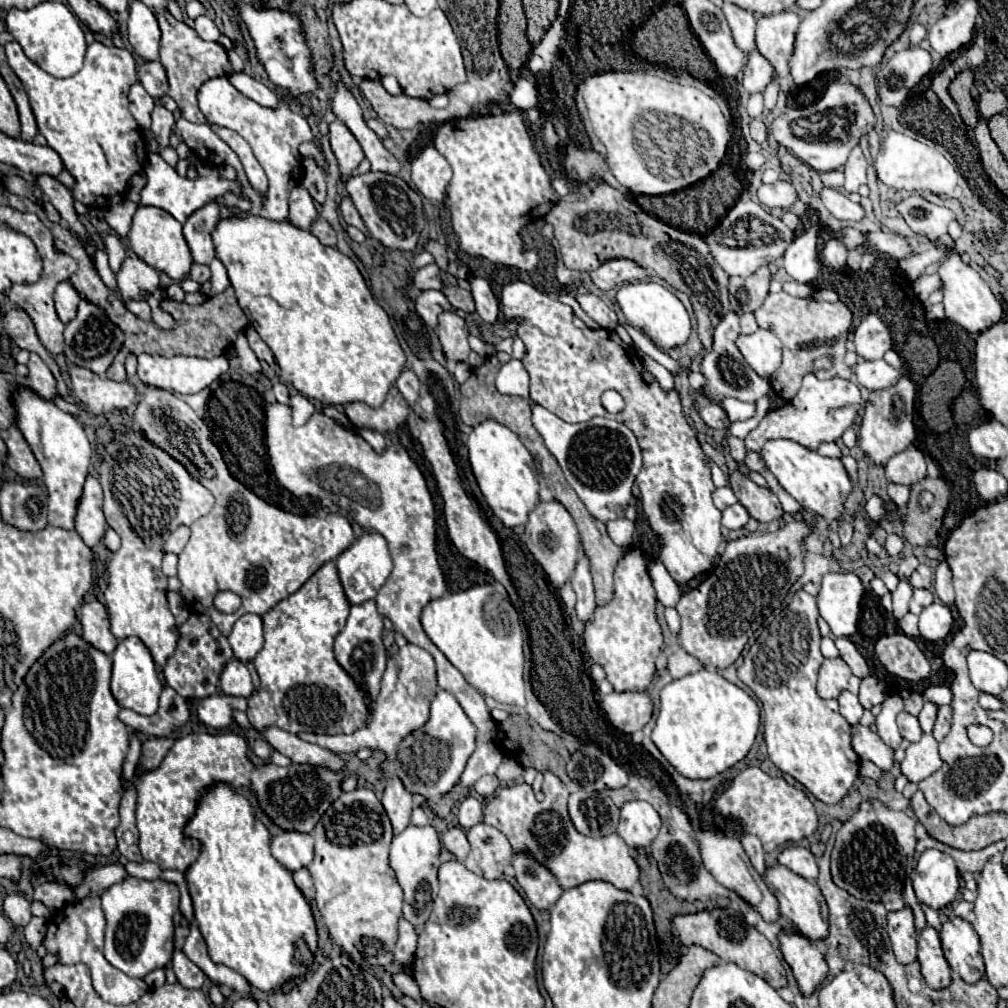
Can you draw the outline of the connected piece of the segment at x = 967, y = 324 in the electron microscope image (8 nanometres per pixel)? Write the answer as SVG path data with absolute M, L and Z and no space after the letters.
M960 255L948 257L948 261L938 269L938 275L942 277L944 283L944 317L968 333L980 333L990 329L1002 319L1002 305L1000 301L992 295L988 283L970 267L966 265Z

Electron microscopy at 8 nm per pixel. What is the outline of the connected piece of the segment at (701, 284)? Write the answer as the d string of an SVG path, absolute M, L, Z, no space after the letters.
M598 183L582 201L556 203L546 213L544 221L554 225L554 237L560 245L562 261L568 269L594 271L610 259L630 259L648 273L658 275L670 283L674 289L686 293L694 307L698 337L706 349L712 345L712 331L720 321L718 311L730 311L728 275L714 261L702 237L670 227L660 219L644 213L636 203L632 203L626 195L608 183Z

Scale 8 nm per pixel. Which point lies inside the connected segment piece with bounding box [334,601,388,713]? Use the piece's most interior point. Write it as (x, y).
(359, 649)

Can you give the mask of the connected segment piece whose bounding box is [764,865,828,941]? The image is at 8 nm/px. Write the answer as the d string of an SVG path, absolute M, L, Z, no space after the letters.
M780 865L768 869L768 875L764 875L764 883L776 895L782 915L788 917L806 939L822 941L828 937L828 907L826 907L826 901L820 893L818 885L810 883L808 879L804 879L804 877L788 871L786 867L780 867Z

